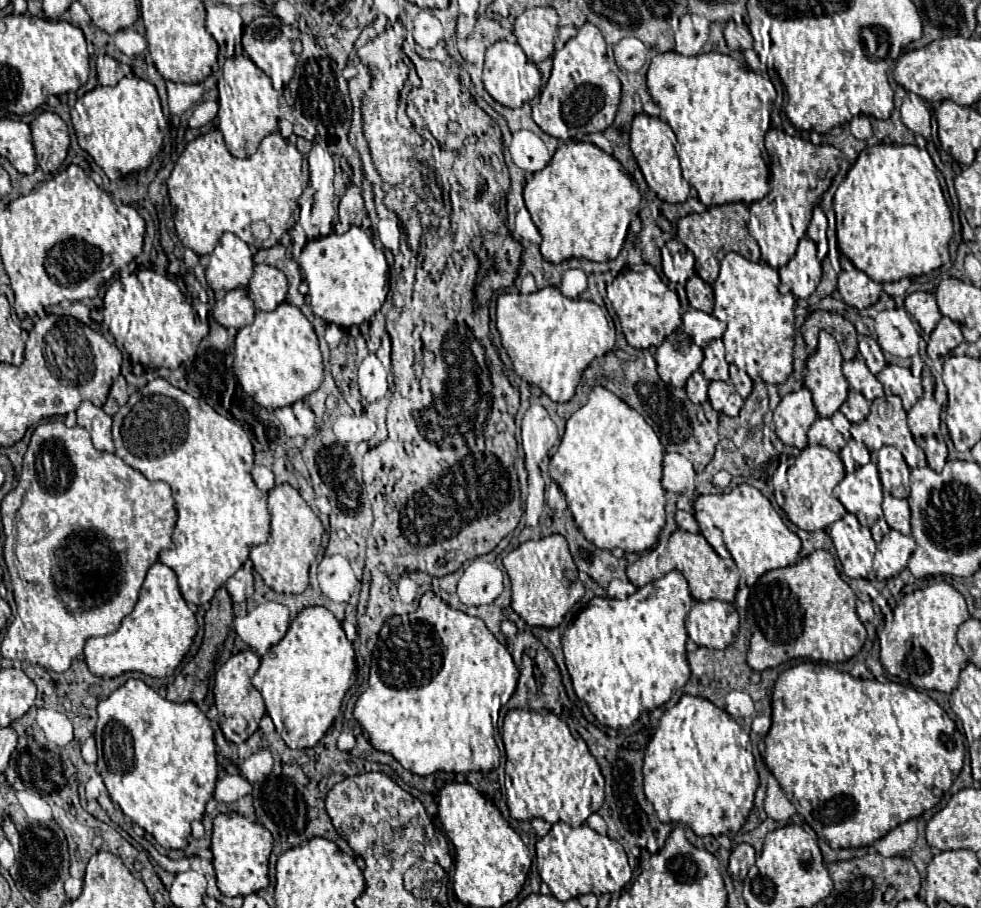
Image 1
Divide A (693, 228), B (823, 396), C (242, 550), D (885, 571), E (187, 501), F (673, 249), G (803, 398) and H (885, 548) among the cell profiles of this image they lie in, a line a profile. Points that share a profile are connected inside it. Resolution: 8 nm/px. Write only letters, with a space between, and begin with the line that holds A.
A
B
C E
D H
F
G

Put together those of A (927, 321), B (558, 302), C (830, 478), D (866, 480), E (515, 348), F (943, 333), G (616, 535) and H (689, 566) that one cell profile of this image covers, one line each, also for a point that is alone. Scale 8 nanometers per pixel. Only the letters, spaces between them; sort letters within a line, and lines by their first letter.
A
B E
C
D
F
G
H

